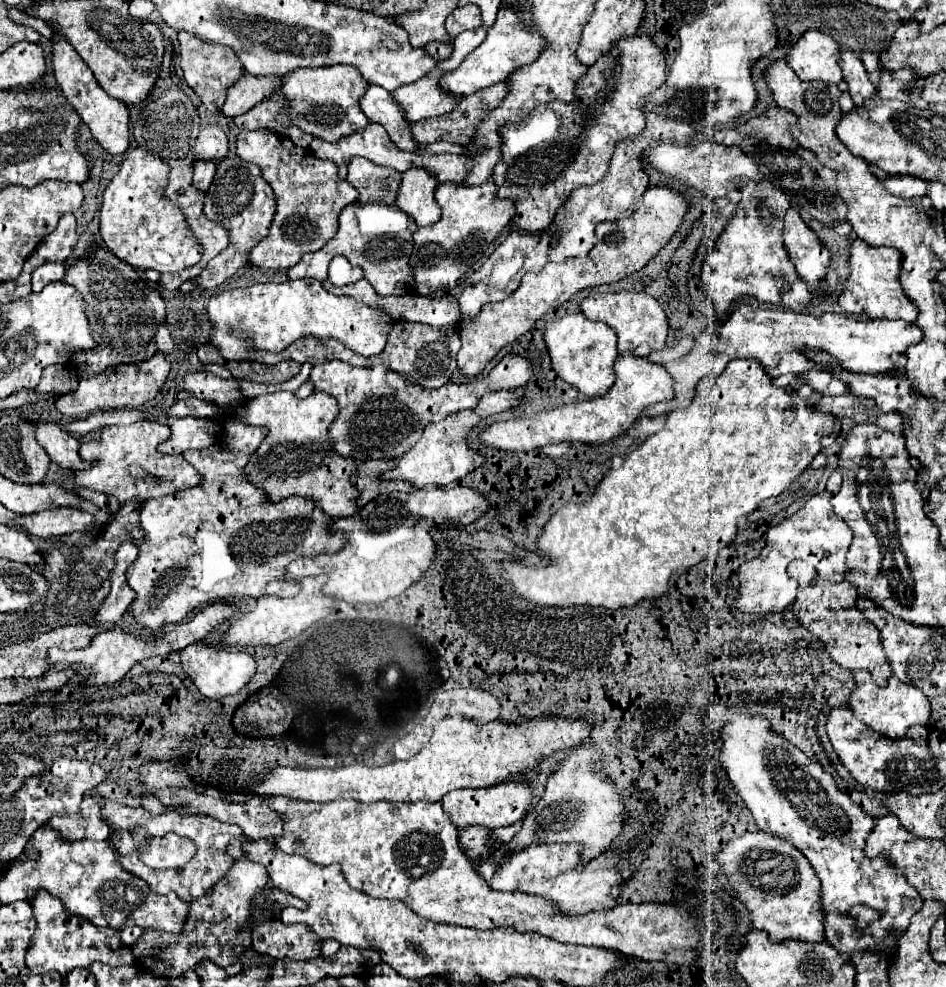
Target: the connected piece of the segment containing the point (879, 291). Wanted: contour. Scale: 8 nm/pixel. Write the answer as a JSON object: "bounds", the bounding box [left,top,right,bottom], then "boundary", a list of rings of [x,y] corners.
{"bounds":[839,237,917,323],"boundary":[[[859,237],[853,239],[847,251],[849,275],[843,279],[843,289],[839,293],[839,307],[845,315],[857,315],[863,319],[903,319],[913,323],[917,317],[917,307],[905,297],[897,275],[899,275],[901,255],[889,247],[869,247]]]}

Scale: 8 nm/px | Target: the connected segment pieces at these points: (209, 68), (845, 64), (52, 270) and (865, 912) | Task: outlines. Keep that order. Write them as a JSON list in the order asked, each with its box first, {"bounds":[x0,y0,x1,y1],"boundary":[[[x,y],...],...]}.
[{"bounds":[179,31,241,111],"boundary":[[[179,31],[179,45],[181,45],[181,69],[185,73],[187,85],[201,97],[203,105],[209,111],[219,111],[221,109],[219,81],[225,81],[225,77],[235,77],[235,73],[241,73],[239,57],[235,57],[233,49],[227,49],[223,45],[211,45],[195,35],[189,35],[187,31]]]},{"bounds":[839,49,877,105],"boundary":[[[843,49],[841,57],[839,57],[839,67],[843,69],[843,79],[849,85],[849,93],[853,97],[855,105],[863,105],[863,101],[875,97],[877,87],[869,81],[867,71],[865,71],[861,59],[857,57],[857,53],[853,53],[851,49]]]},{"bounds":[31,263,61,293],"boundary":[[[45,263],[41,267],[37,267],[31,275],[33,293],[39,293],[49,281],[59,281],[59,275],[61,275],[59,263]]]},{"bounds":[851,905,877,927],"boundary":[[[863,905],[853,907],[853,909],[851,909],[851,915],[857,919],[857,925],[859,925],[859,927],[865,927],[867,923],[871,923],[871,921],[877,919],[877,913],[871,911],[869,907],[863,907]]]}]

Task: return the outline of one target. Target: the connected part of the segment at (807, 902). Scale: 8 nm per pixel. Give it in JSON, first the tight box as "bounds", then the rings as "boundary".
{"bounds":[713,831,825,941],"boundary":[[[755,831],[723,843],[713,861],[719,863],[723,875],[729,879],[737,901],[751,913],[755,929],[765,929],[773,941],[825,941],[819,901],[821,883],[801,851],[775,835]]]}

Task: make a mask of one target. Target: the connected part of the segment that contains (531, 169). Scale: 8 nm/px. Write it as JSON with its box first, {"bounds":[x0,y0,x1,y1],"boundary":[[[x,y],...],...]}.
{"bounds":[493,33,665,231],"boundary":[[[639,33],[631,37],[623,37],[613,43],[613,47],[603,53],[579,79],[575,87],[575,101],[563,103],[563,101],[551,101],[551,103],[539,103],[523,121],[507,123],[499,129],[499,135],[503,139],[501,151],[501,167],[493,171],[493,179],[499,199],[511,199],[515,203],[515,217],[511,219],[513,225],[525,231],[539,231],[545,229],[551,223],[551,217],[555,217],[555,211],[567,201],[569,193],[579,185],[595,185],[603,179],[607,171],[607,161],[613,153],[613,147],[617,141],[641,133],[645,127],[645,115],[641,111],[641,101],[645,95],[653,93],[661,83],[665,81],[665,55],[663,49],[657,47],[657,43],[651,39],[651,35]]]}

